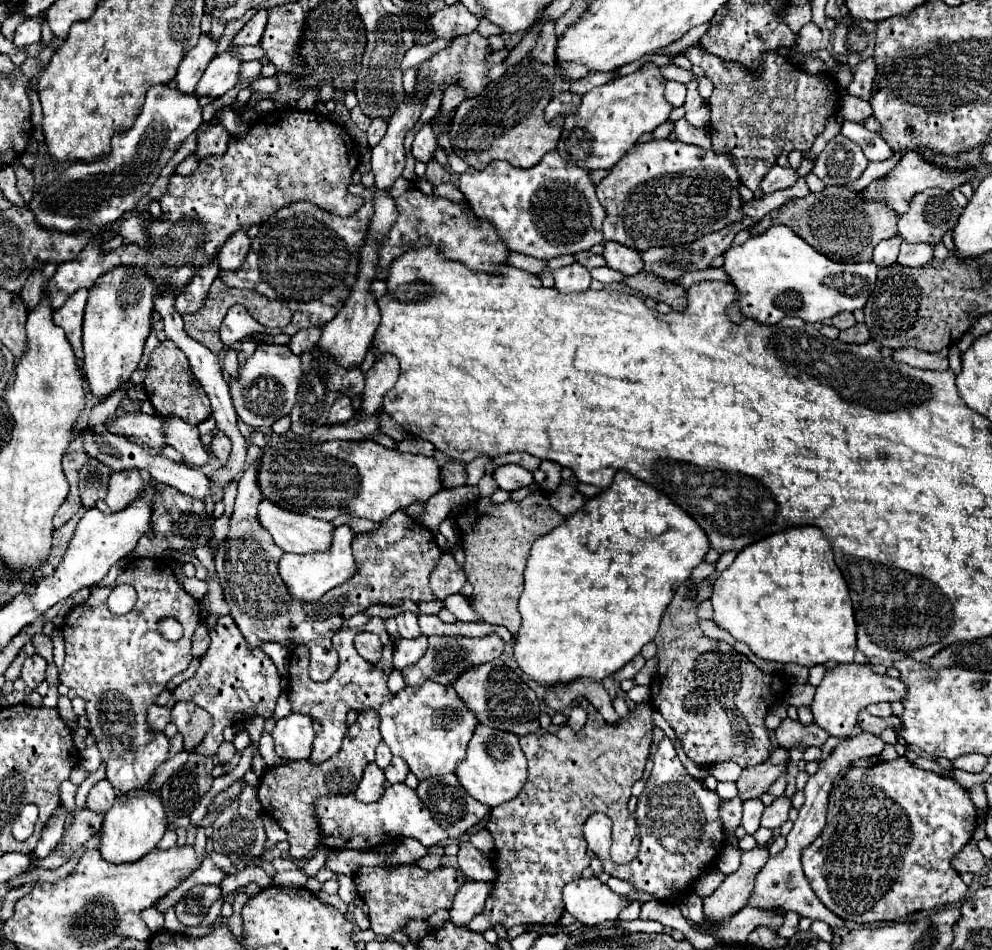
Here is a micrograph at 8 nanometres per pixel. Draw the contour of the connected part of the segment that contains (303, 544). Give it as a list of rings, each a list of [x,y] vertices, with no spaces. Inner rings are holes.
[[[268,499],[260,501],[258,521],[282,551],[310,553],[330,549],[334,527],[328,521],[286,511]]]

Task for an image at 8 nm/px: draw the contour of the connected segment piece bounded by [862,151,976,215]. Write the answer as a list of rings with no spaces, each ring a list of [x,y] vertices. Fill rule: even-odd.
[[[908,151],[902,161],[894,167],[894,171],[890,171],[886,177],[880,177],[876,181],[872,181],[864,191],[862,195],[866,199],[882,199],[886,201],[898,215],[902,215],[904,211],[908,211],[908,203],[912,201],[912,197],[916,193],[922,193],[924,189],[930,189],[930,187],[940,187],[944,191],[954,191],[956,187],[964,185],[964,183],[970,183],[972,179],[976,177],[976,173],[972,169],[966,169],[966,171],[956,171],[956,169],[946,169],[946,167],[938,167],[934,163],[928,163],[918,151]]]

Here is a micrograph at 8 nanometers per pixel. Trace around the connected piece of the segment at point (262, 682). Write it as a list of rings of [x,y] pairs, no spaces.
[[[230,615],[218,619],[218,623],[210,631],[210,637],[210,647],[200,659],[200,667],[194,673],[194,677],[184,681],[172,693],[176,701],[194,701],[198,707],[210,713],[212,727],[200,741],[200,745],[194,749],[196,753],[206,757],[218,753],[218,747],[224,741],[224,727],[236,725],[254,715],[260,715],[262,719],[272,719],[276,701],[282,693],[276,665],[260,647],[246,645],[246,639],[242,637],[240,629],[236,627]]]

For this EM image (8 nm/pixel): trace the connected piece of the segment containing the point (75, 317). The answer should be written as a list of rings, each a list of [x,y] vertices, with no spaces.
[[[88,289],[76,291],[58,311],[54,311],[52,321],[60,325],[74,349],[74,355],[78,359],[78,367],[84,365],[84,353],[82,353],[82,319],[84,319],[84,307],[88,299]]]

